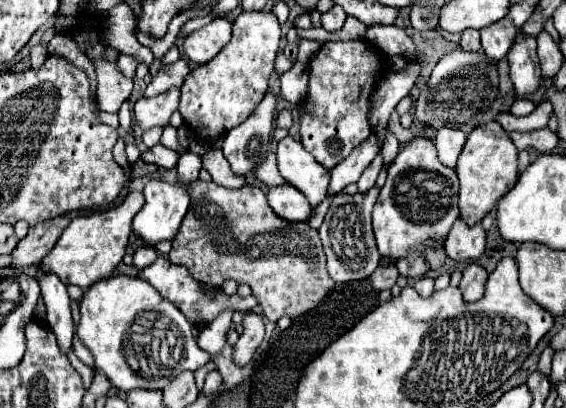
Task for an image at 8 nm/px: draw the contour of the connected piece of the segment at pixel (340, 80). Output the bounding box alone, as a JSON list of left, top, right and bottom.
[299,40,389,170]

